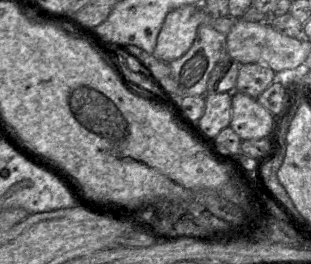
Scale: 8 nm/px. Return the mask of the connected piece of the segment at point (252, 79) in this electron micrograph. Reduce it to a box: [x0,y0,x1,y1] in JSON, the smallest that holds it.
[235,64,275,99]

